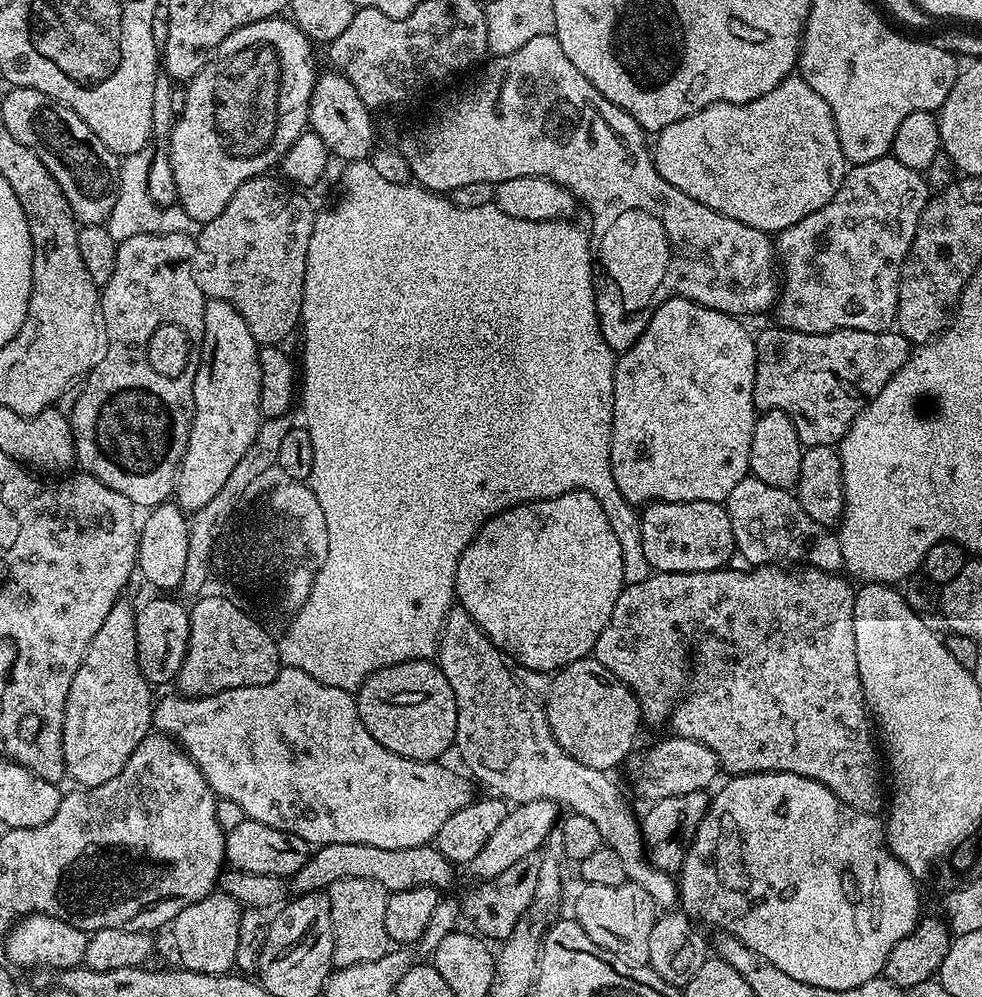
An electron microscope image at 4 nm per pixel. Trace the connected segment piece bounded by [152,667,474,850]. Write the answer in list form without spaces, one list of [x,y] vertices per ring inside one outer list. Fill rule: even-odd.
[[[281,667],[280,672],[269,684],[262,686],[246,686],[219,692],[213,696],[193,696],[191,698],[183,694],[176,696],[164,696],[155,701],[152,710],[152,723],[157,733],[171,736],[181,748],[187,752],[202,770],[206,782],[213,792],[221,800],[233,800],[242,806],[245,817],[254,822],[262,822],[266,826],[274,826],[278,830],[286,830],[290,834],[298,834],[310,846],[322,844],[337,844],[338,842],[354,842],[366,846],[378,846],[381,850],[406,850],[414,846],[428,846],[435,841],[438,830],[442,830],[446,818],[454,814],[454,810],[462,810],[474,799],[472,793],[473,781],[460,776],[455,776],[448,768],[443,768],[440,762],[425,762],[423,760],[411,760],[394,754],[394,750],[386,750],[382,742],[378,742],[366,730],[362,718],[356,709],[356,702],[352,692],[347,692],[334,686],[326,686],[310,674],[302,674],[302,670]]]

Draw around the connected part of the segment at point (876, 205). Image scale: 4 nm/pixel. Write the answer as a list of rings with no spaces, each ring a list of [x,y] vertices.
[[[891,154],[874,162],[851,165],[834,198],[822,210],[814,210],[802,222],[794,222],[794,226],[775,233],[778,264],[784,267],[784,280],[782,276],[774,305],[779,327],[806,334],[826,334],[838,330],[887,332],[895,325],[900,271],[930,199],[924,179],[921,173],[902,166]]]

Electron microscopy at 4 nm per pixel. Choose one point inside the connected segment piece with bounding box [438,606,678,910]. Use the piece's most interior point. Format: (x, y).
(507, 744)

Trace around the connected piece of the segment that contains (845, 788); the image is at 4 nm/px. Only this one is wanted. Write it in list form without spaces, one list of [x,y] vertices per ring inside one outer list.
[[[725,566],[713,572],[658,572],[648,576],[646,582],[625,586],[620,591],[618,602],[614,602],[614,614],[610,614],[606,630],[598,634],[594,659],[606,666],[610,674],[617,676],[636,695],[645,725],[664,724],[672,716],[671,731],[682,738],[702,742],[714,750],[725,773],[732,776],[744,776],[747,772],[800,774],[802,778],[820,782],[826,786],[826,790],[833,792],[854,810],[879,813],[879,808],[881,811],[885,807],[886,792],[880,789],[882,760],[878,755],[878,744],[874,739],[868,708],[864,705],[864,691],[858,678],[858,654],[854,654],[856,588],[848,585],[849,581],[843,575],[807,566],[792,570],[796,572],[787,572],[784,566],[752,566],[747,569],[749,572],[739,572],[732,567]]]

